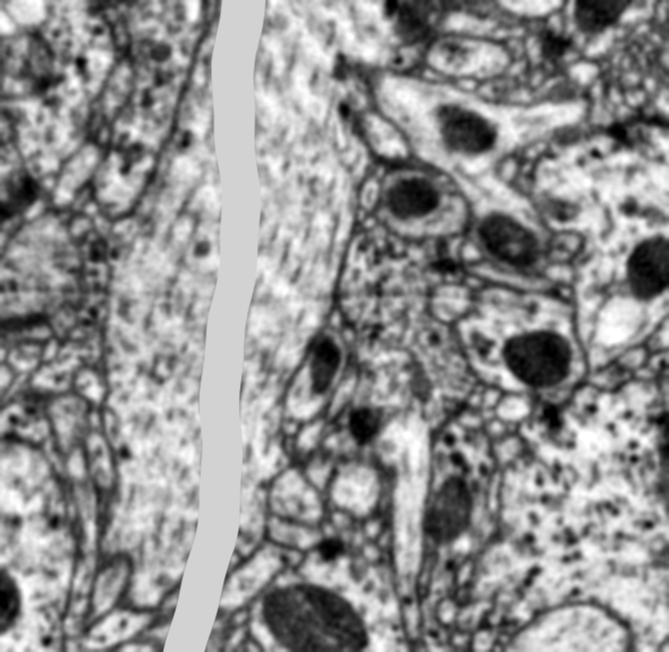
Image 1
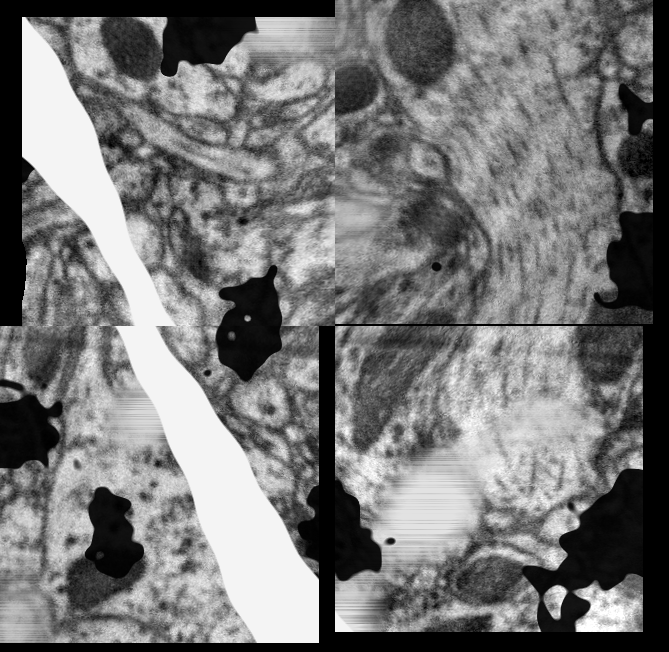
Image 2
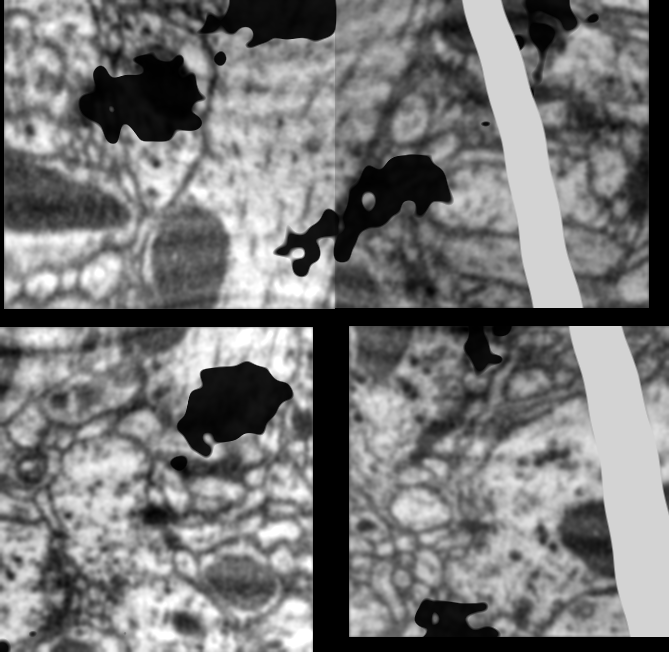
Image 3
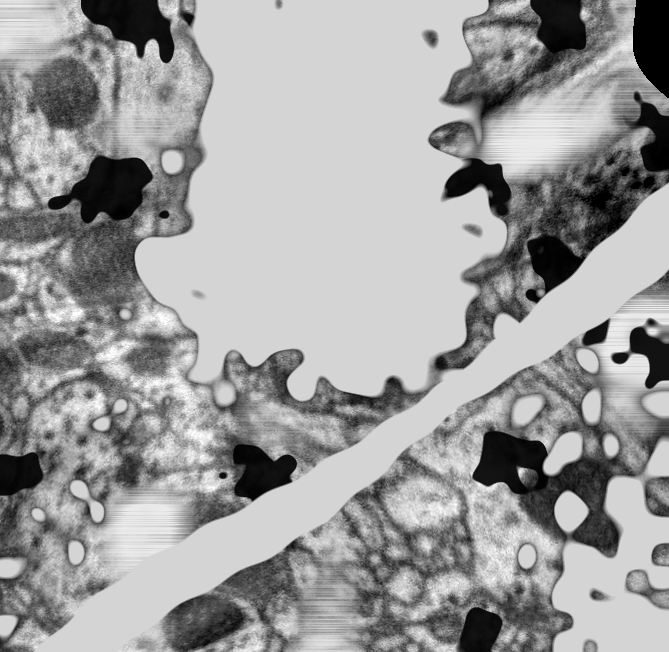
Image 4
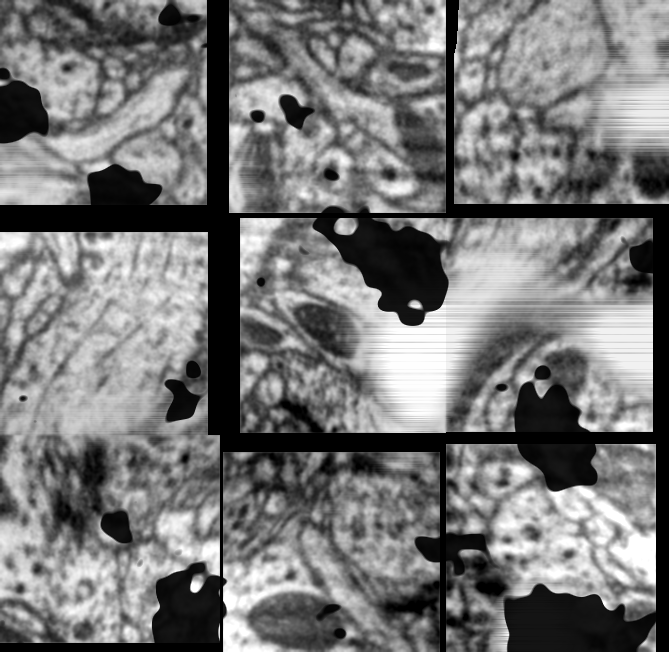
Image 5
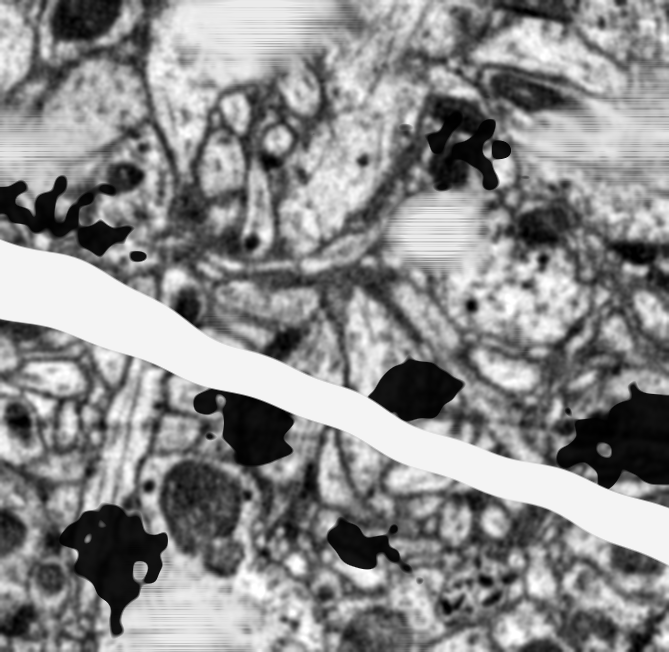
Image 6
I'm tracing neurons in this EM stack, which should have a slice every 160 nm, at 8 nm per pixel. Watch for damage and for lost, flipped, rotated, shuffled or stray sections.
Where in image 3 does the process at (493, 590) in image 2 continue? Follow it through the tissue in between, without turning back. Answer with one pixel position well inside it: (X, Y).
(235, 574)

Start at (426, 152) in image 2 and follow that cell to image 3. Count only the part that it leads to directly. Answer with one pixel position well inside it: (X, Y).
(410, 119)

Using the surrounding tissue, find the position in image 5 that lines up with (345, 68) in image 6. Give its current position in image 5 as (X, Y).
(122, 288)

